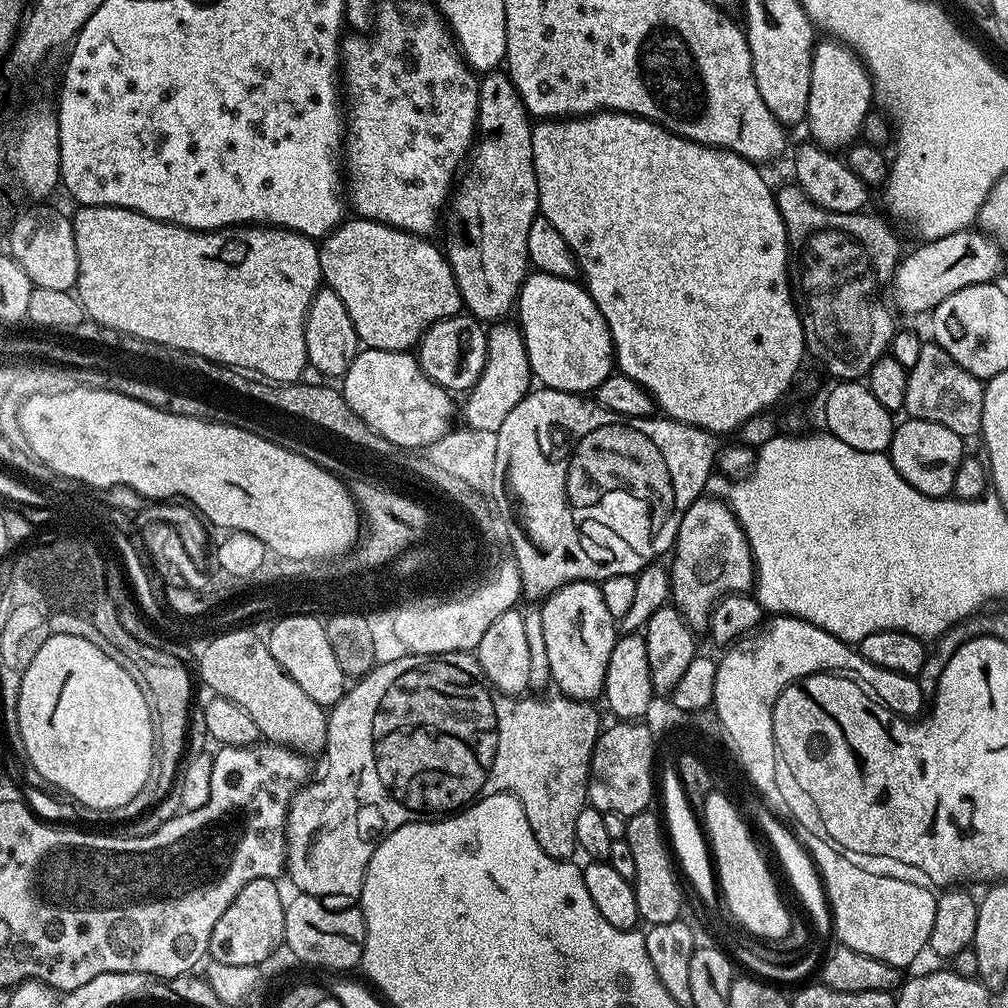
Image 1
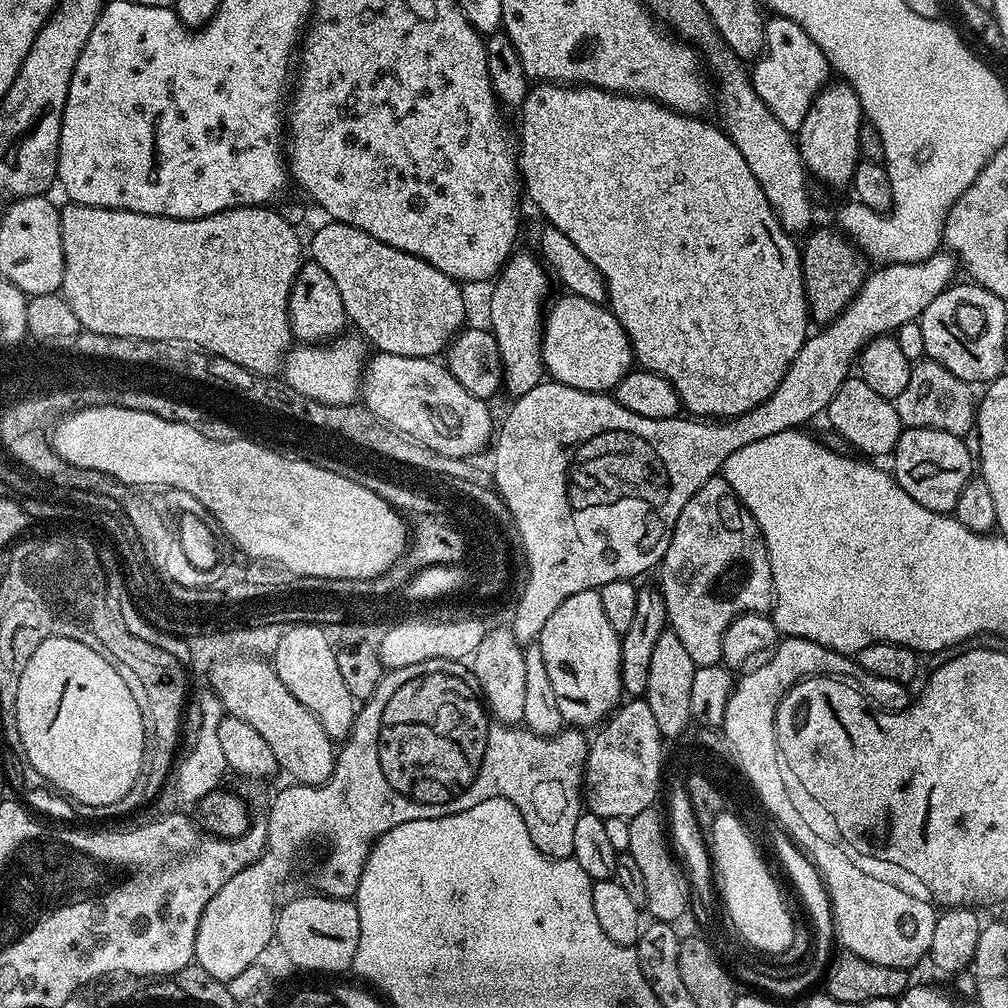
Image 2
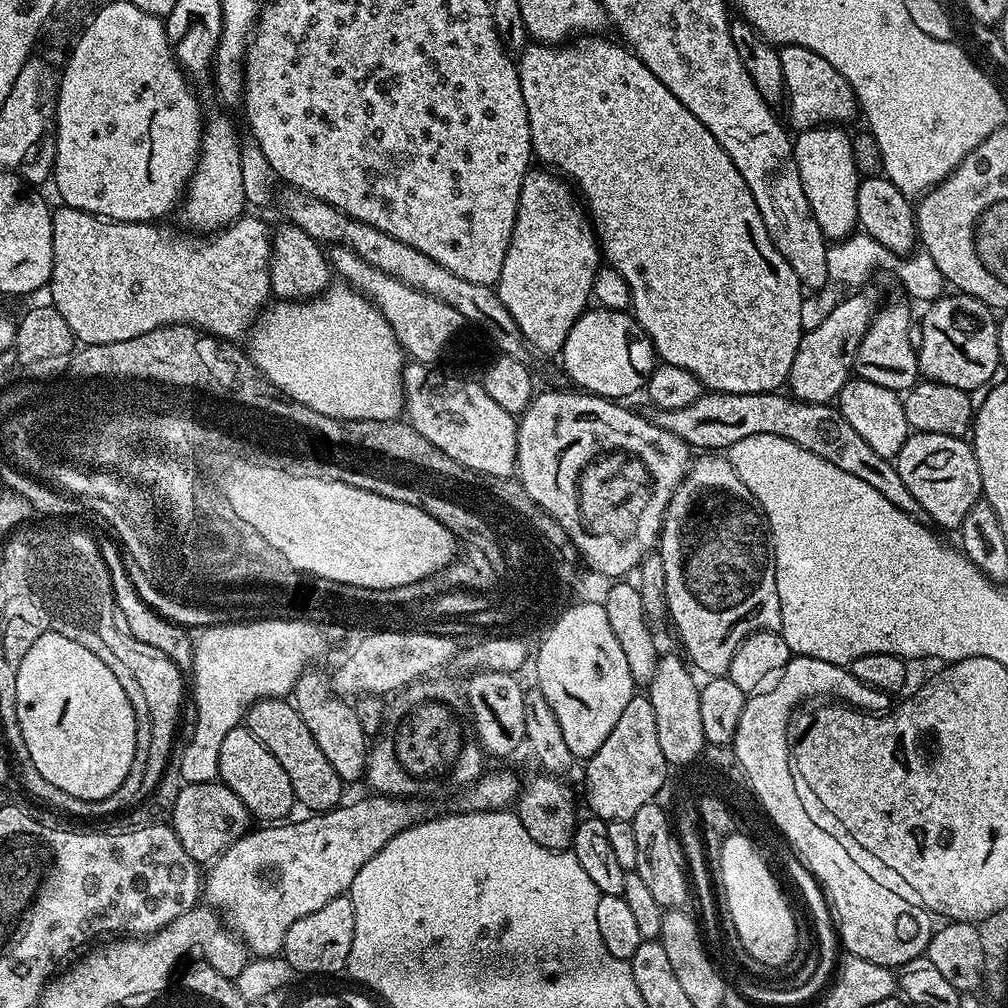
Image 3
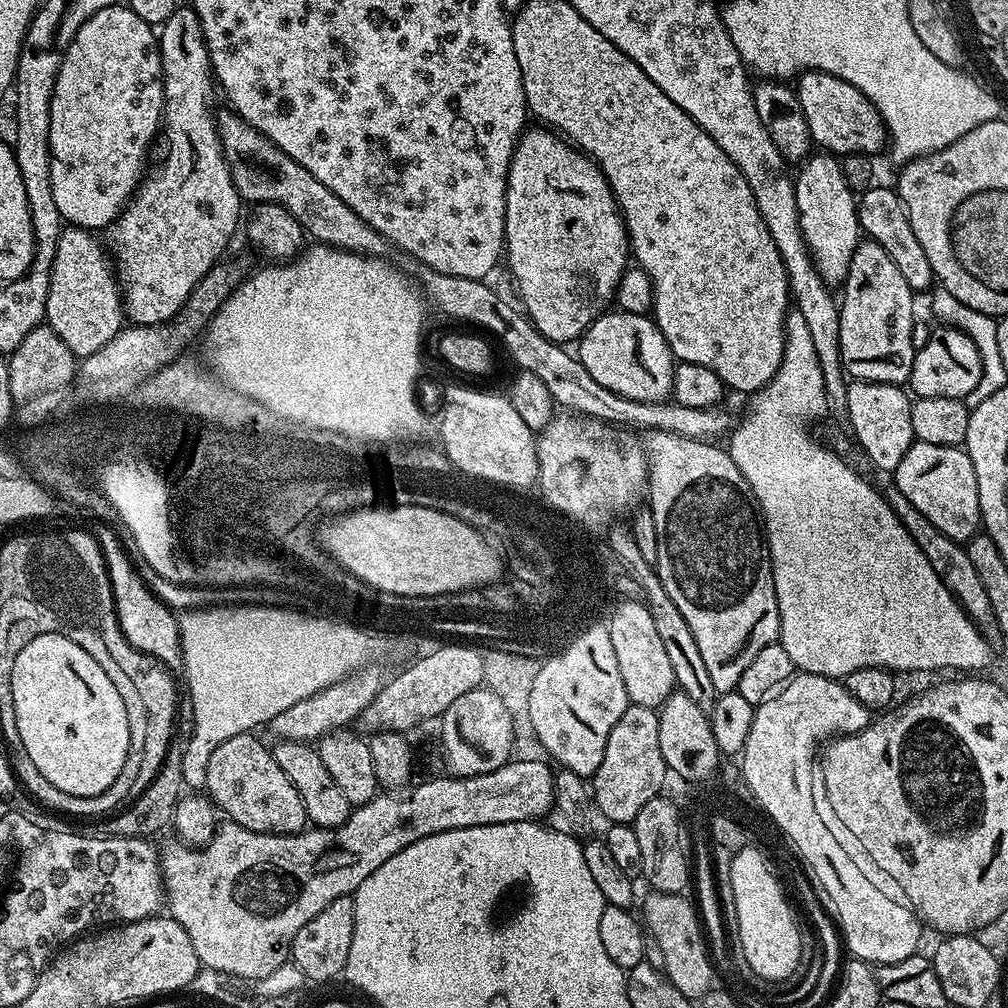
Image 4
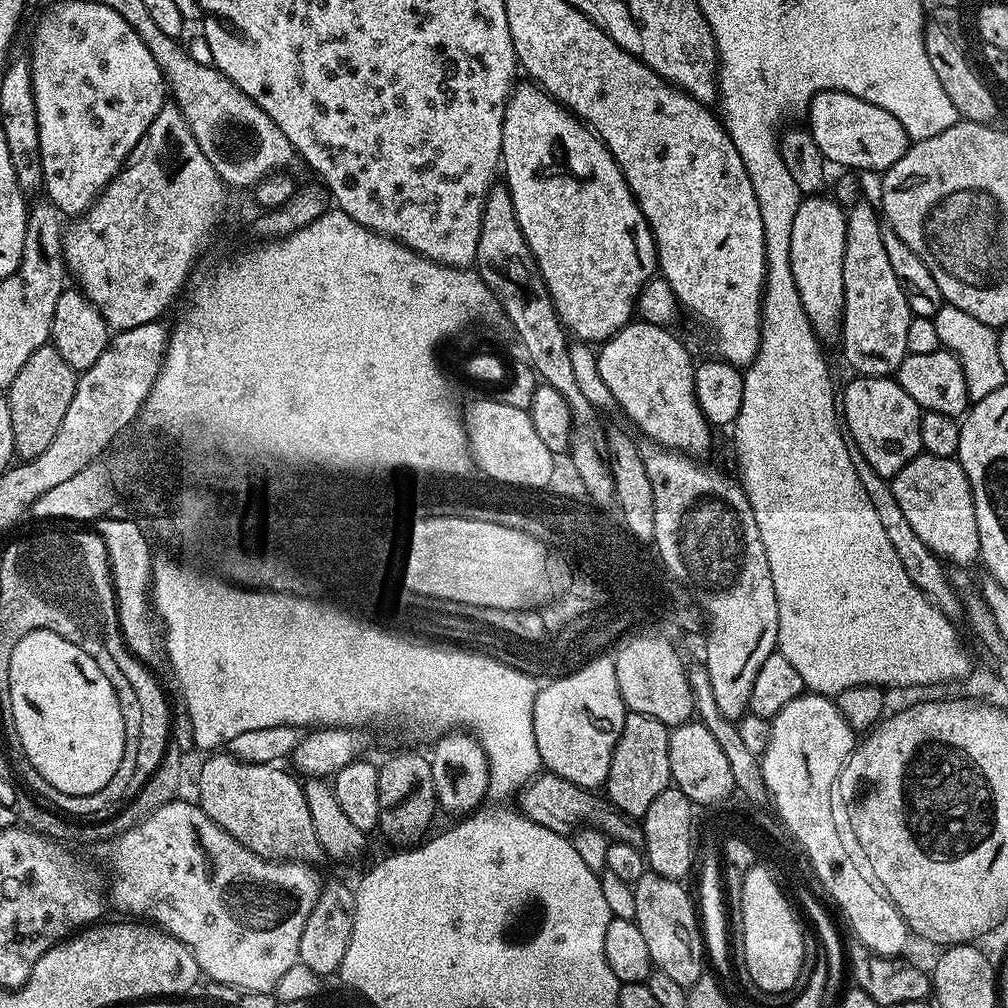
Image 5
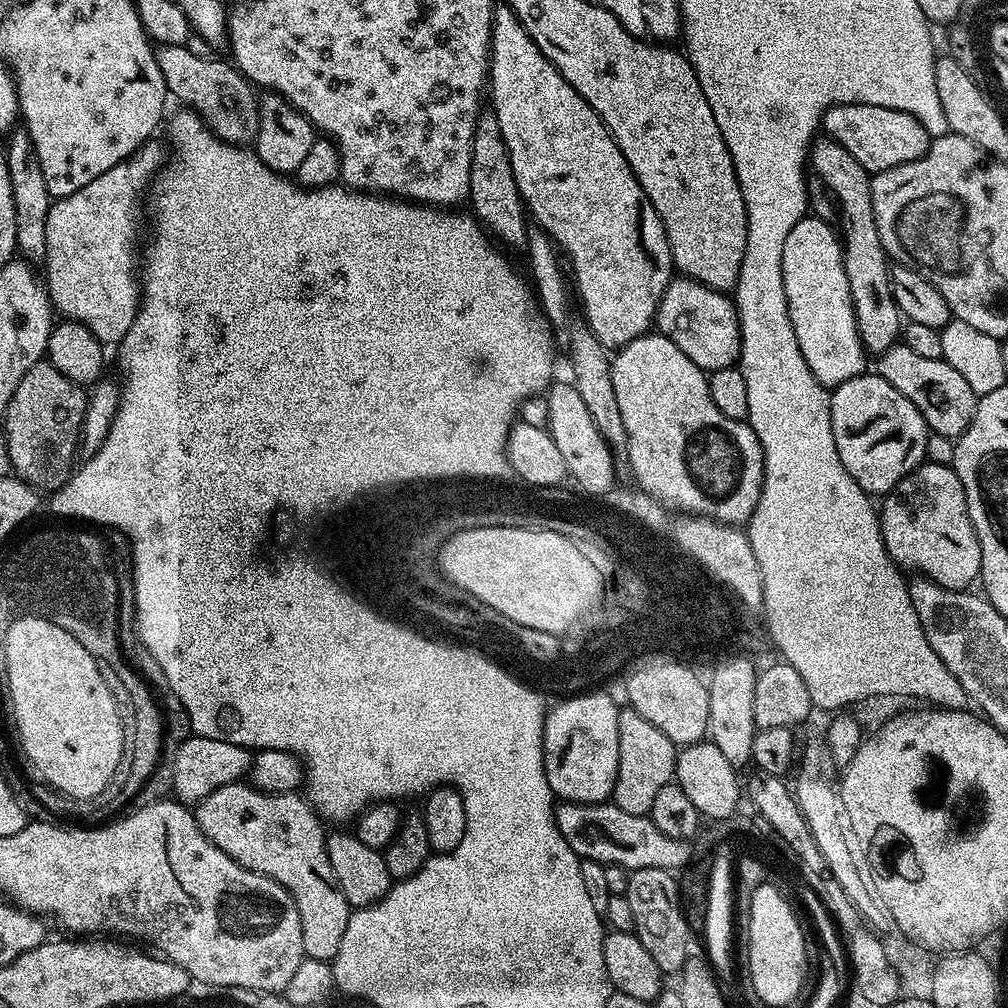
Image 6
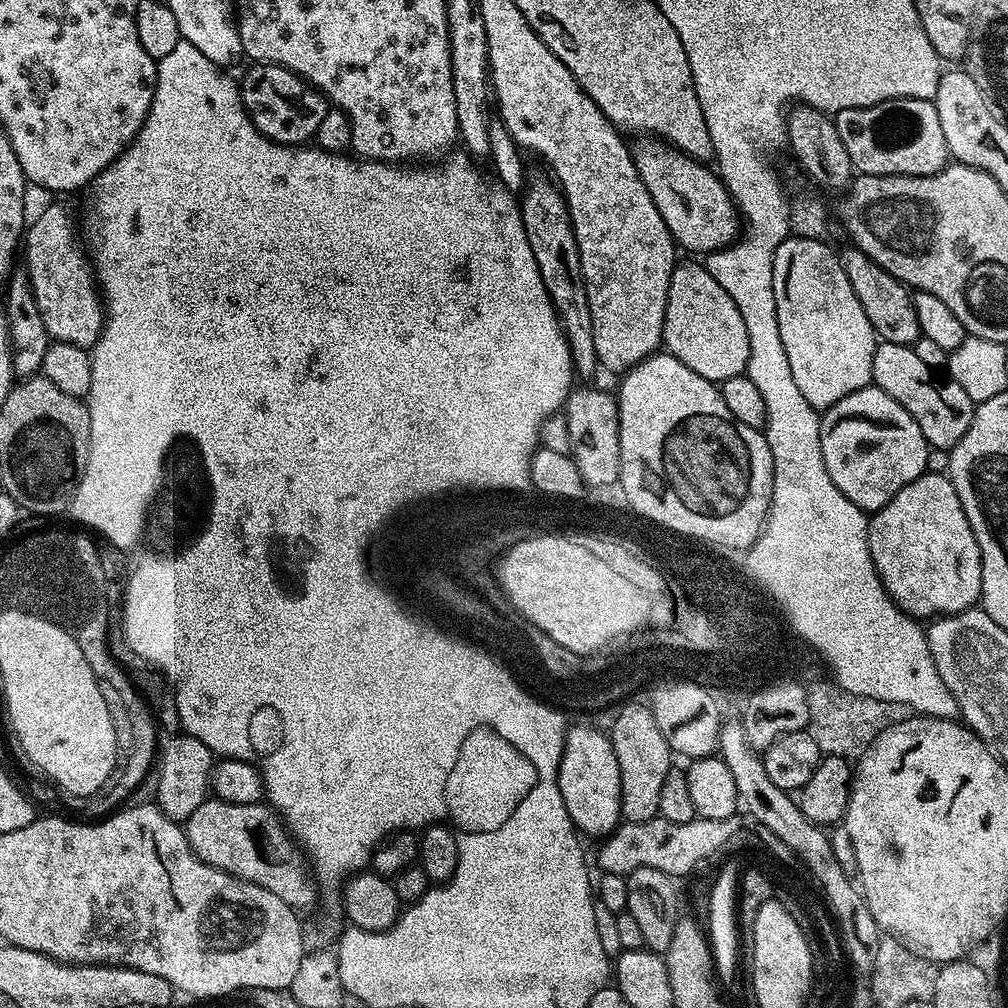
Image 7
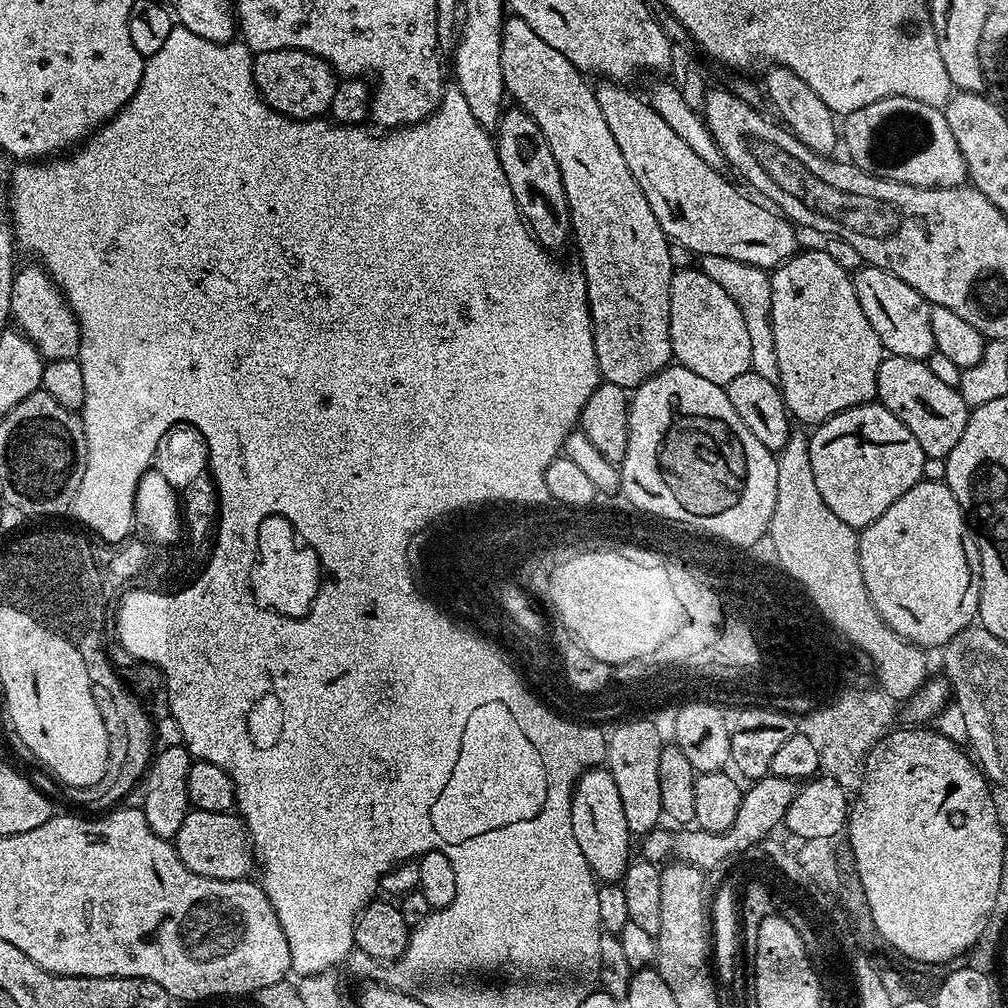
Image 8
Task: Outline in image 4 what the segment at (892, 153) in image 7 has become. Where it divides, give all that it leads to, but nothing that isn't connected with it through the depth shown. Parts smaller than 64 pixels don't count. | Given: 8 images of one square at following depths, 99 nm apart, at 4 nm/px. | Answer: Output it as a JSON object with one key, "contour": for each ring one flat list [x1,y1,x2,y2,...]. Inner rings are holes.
{"contour":[[809,70,799,73,794,87,798,102,802,106,802,114,810,126,813,145,820,147,821,144,821,146,824,147,821,149,823,149,825,153,835,154,840,158,849,156,850,154,862,154,863,156,875,157,877,155,876,152,882,151,883,148,885,151,889,139,888,127,884,125,884,119,878,114,878,110,874,105,872,105,858,89,850,86,850,82,846,82,834,74]]}

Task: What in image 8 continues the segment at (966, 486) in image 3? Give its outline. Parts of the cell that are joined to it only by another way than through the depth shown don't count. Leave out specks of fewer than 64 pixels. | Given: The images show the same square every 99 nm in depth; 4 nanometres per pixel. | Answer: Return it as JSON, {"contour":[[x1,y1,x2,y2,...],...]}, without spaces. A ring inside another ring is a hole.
{"contour":[[925,479,921,480,913,488,906,490,906,494,902,494,902,498,898,498,898,502,894,502,894,506,890,506,890,510,886,510,886,514,882,514,882,518,878,518,874,522,867,524,859,533,859,541,860,569,862,570,864,584,868,588,868,594,872,597,872,604,879,610,880,617,901,638,909,640,911,644,919,644,925,650,931,650,931,648,940,650,955,639,960,632,973,627,980,610,980,591,982,590,980,547,976,541,976,533,972,525,968,522,966,509,960,505,958,498,954,498,954,494,948,488,947,484]]}

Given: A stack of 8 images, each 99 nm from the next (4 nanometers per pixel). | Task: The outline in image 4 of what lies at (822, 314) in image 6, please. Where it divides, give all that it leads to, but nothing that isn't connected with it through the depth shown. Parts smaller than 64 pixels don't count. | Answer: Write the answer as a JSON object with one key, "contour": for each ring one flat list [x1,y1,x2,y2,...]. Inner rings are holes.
{"contour":[[813,154,799,165,798,171,794,183,802,238,824,283,843,285,850,270,850,258,862,239,857,193,846,182,835,155]]}

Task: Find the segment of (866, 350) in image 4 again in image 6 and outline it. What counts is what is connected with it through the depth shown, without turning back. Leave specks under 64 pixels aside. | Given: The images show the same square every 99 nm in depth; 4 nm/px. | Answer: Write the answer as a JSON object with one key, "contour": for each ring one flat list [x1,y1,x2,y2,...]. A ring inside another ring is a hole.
{"contour":[[817,139,811,145,810,168,816,171,813,173,824,183,838,205,838,235,844,249,844,269,852,295,856,329,860,332,865,349,869,353,879,354,897,343,902,332,902,317,896,299,892,297,890,261,884,252,882,238,878,238,872,205,872,176,860,165,858,158,854,158,854,154,850,154,850,150,846,150,837,140,823,139]]}

